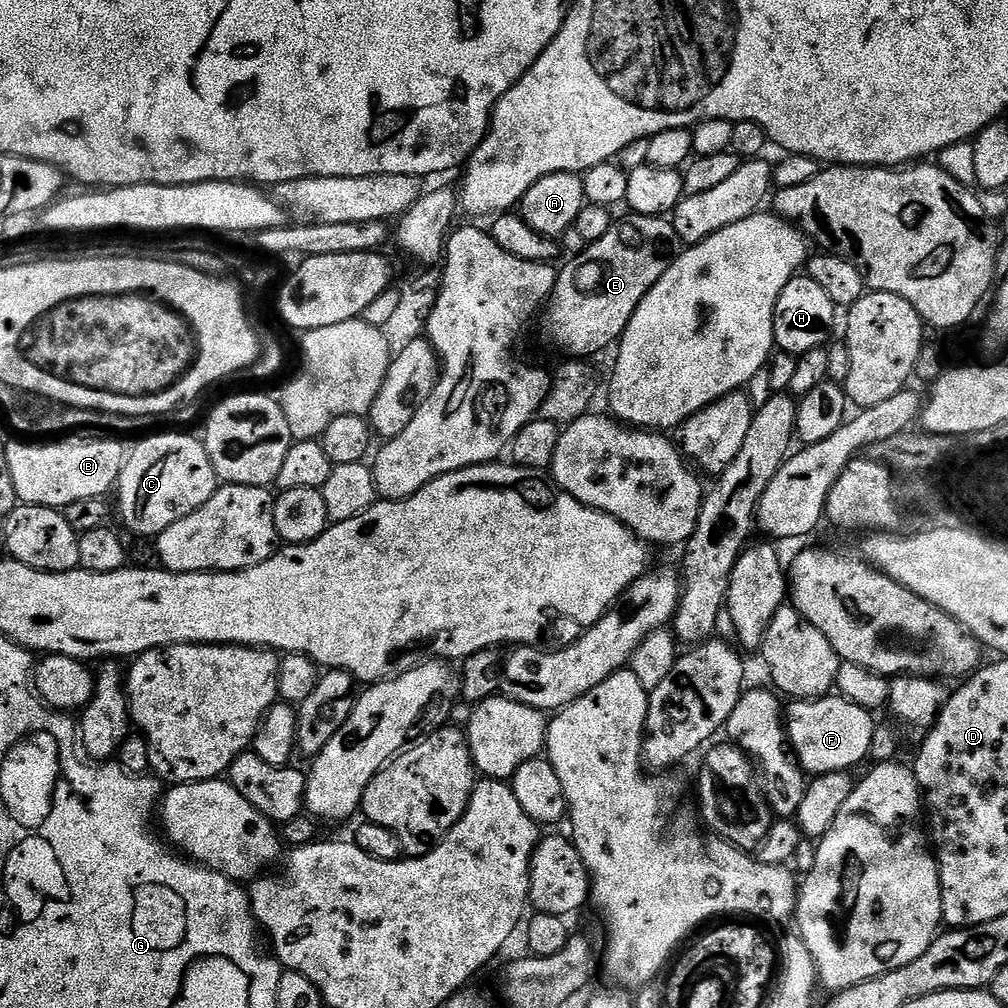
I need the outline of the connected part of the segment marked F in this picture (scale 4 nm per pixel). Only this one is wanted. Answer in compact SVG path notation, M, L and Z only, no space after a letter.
M839 694L821 696L819 700L798 700L789 705L786 739L805 773L821 776L827 772L848 772L855 764L869 759L870 742L877 726L873 713Z

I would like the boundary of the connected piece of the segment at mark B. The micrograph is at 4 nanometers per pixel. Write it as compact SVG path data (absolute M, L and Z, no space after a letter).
M116 440L28 443L32 444L8 444L2 448L2 455L8 463L17 501L43 508L63 510L70 502L79 502L82 498L107 497L108 491L117 487L126 459L126 448Z

